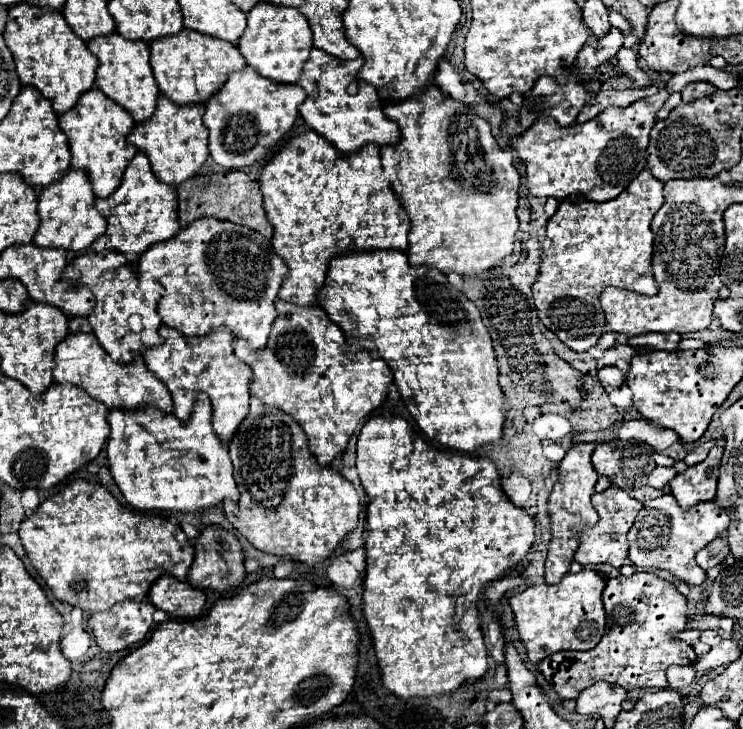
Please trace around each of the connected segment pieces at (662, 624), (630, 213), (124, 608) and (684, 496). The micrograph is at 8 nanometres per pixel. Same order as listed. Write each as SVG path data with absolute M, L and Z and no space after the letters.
M654 572L610 578L602 600L608 612L608 624L598 648L592 652L556 652L538 664L538 670L562 700L578 698L584 688L598 680L618 684L628 692L634 688L666 688L668 666L690 666L698 660L692 646L670 638L674 632L686 628L686 598Z
M644 170L628 184L628 188L618 198L608 202L562 200L556 214L548 220L546 240L542 242L544 258L540 264L540 276L532 286L532 294L540 322L574 352L586 352L596 346L596 342L606 330L604 312L598 300L606 286L624 288L647 296L658 293L658 282L654 280L652 272L654 236L650 230L650 220L662 206L662 186L664 184L660 180L656 180L648 170Z
M122 600L110 610L94 612L88 620L96 646L104 652L118 652L146 640L152 628L156 606L148 600Z
M714 446L708 458L696 466L690 466L686 472L678 474L672 482L672 496L678 500L682 508L692 508L700 502L708 502L716 498L718 484L718 468L722 458L722 448Z

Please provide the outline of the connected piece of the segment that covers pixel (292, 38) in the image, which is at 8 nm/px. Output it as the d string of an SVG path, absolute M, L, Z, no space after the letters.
M260 2L248 12L248 26L240 38L238 50L246 58L246 64L256 68L262 76L274 82L292 84L298 82L302 66L312 50L312 30L296 8Z

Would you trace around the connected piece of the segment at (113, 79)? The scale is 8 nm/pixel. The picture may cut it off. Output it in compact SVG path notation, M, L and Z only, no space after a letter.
M114 32L108 36L92 38L88 42L88 48L100 60L100 66L96 70L96 86L116 104L126 108L136 122L144 122L146 118L150 118L160 94L150 68L150 46L144 40L126 40Z

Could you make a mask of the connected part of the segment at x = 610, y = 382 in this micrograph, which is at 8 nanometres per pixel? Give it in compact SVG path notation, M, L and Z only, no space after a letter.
M606 366L606 368L602 368L598 372L598 380L600 380L600 384L604 386L606 392L612 392L612 390L620 388L624 378L626 378L626 374L620 368L616 368L616 366Z

